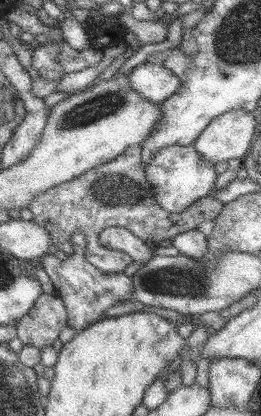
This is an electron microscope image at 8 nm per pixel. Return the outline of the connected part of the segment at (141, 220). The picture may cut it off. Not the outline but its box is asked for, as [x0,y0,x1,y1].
[27,146,223,272]

